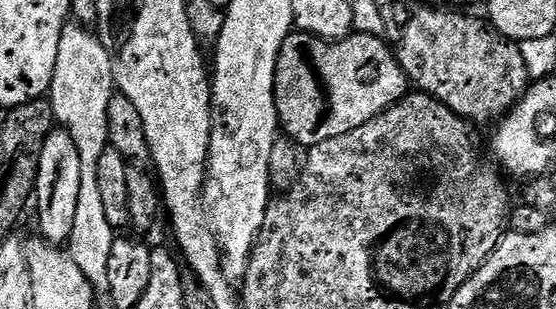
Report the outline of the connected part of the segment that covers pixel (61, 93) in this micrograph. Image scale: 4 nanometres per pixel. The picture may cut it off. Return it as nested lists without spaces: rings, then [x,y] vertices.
[[[69,24],[58,40],[58,54],[54,63],[54,78],[46,98],[52,103],[52,117],[70,136],[78,150],[80,161],[80,187],[78,188],[78,212],[74,219],[74,232],[70,232],[66,253],[72,263],[82,270],[82,276],[97,291],[108,288],[106,268],[110,264],[110,248],[114,231],[102,205],[98,188],[98,159],[108,145],[106,108],[114,93],[112,65],[106,48],[95,33],[79,24]]]

